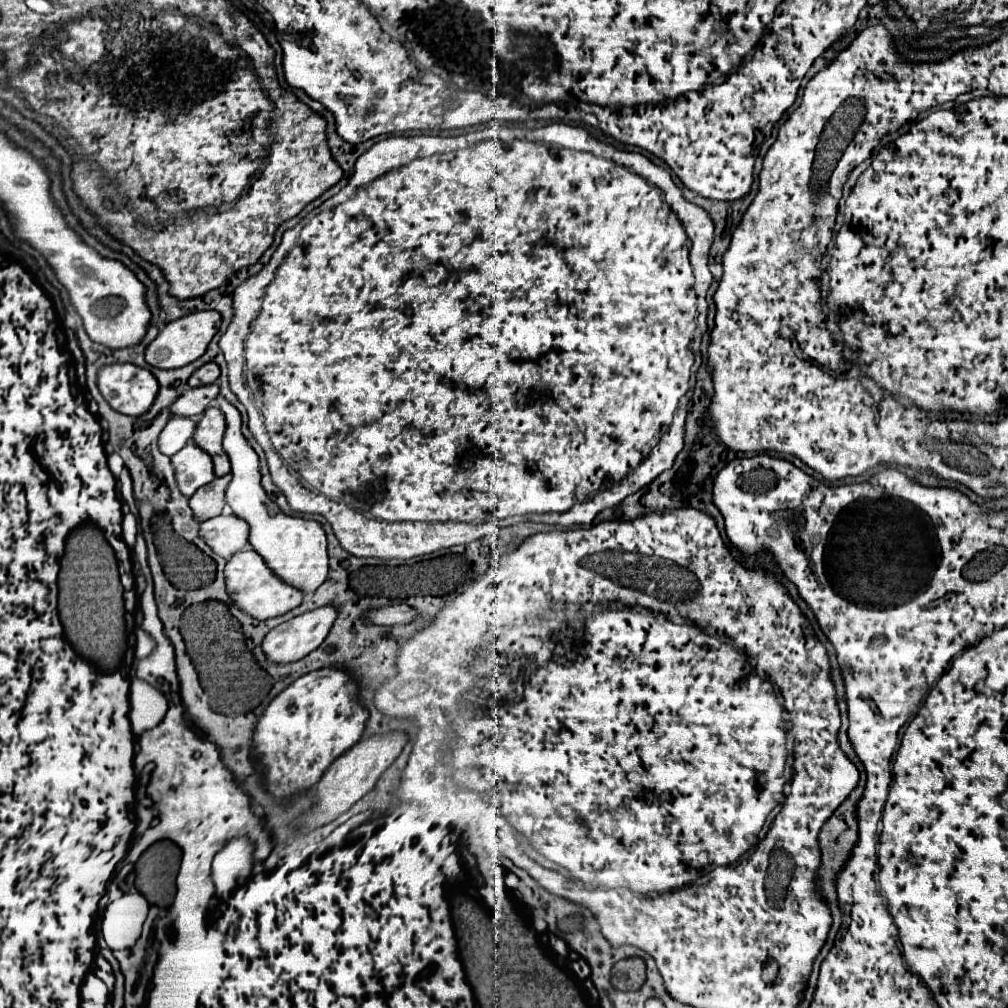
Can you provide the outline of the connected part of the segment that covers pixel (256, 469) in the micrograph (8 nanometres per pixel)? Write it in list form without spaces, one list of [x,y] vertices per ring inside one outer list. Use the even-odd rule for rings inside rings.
[[[218,396],[218,408],[226,416],[226,434],[224,434],[224,450],[232,460],[244,458],[244,462],[232,462],[232,482],[226,488],[226,504],[232,508],[236,516],[250,524],[250,544],[256,552],[262,554],[264,562],[272,568],[272,572],[284,582],[304,590],[306,594],[314,592],[328,576],[328,550],[326,550],[326,532],[320,522],[286,516],[264,492],[260,484],[260,466],[256,452],[248,446],[246,438],[240,432],[240,412],[234,406]]]

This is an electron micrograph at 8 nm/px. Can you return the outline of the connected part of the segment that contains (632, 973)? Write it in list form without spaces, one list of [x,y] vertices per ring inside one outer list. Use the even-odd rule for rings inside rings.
[[[638,956],[624,958],[612,968],[612,986],[618,990],[638,990],[646,982],[646,962]]]

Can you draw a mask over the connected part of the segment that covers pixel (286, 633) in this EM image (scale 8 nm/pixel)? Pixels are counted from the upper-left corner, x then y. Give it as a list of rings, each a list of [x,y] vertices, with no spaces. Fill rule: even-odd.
[[[320,606],[270,630],[262,648],[272,662],[300,660],[322,644],[334,622],[336,608]]]

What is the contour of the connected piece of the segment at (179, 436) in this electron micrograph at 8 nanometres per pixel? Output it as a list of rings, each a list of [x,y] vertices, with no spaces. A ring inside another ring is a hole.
[[[174,416],[168,420],[166,428],[160,434],[160,452],[166,456],[174,456],[180,448],[184,448],[196,430],[196,422],[186,416]]]

